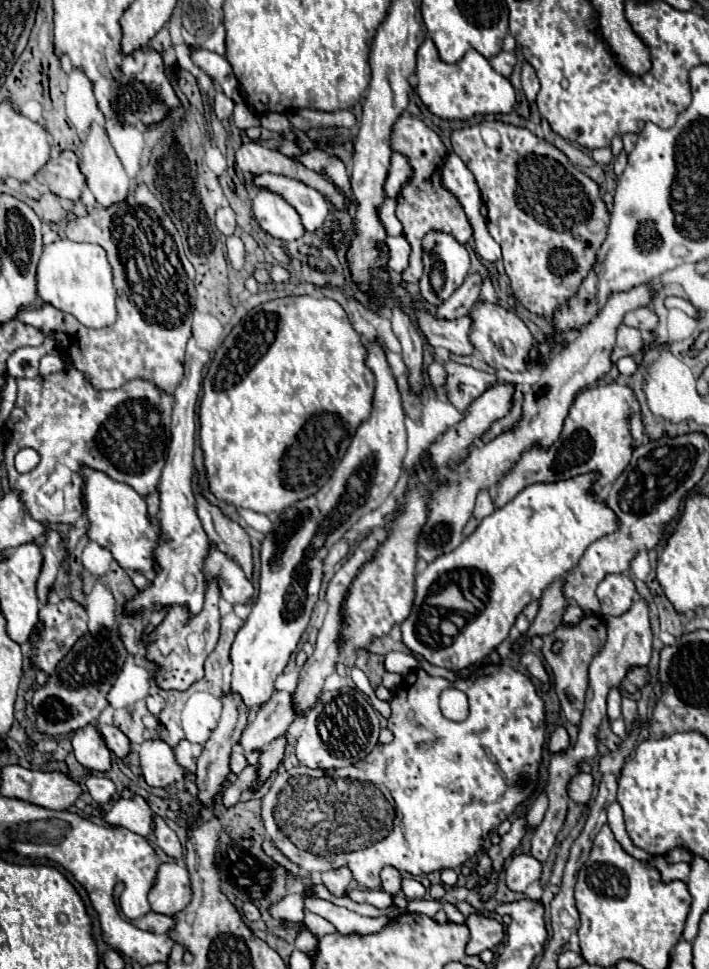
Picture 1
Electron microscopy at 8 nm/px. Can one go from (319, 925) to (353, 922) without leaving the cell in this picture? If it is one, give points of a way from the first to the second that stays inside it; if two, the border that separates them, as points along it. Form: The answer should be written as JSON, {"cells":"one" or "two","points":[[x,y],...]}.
{"cells":"two","points":[[306,910],[312,911],[313,913],[316,913],[317,915],[321,915],[321,917],[325,917],[325,919],[328,919],[337,928],[337,932]]}

